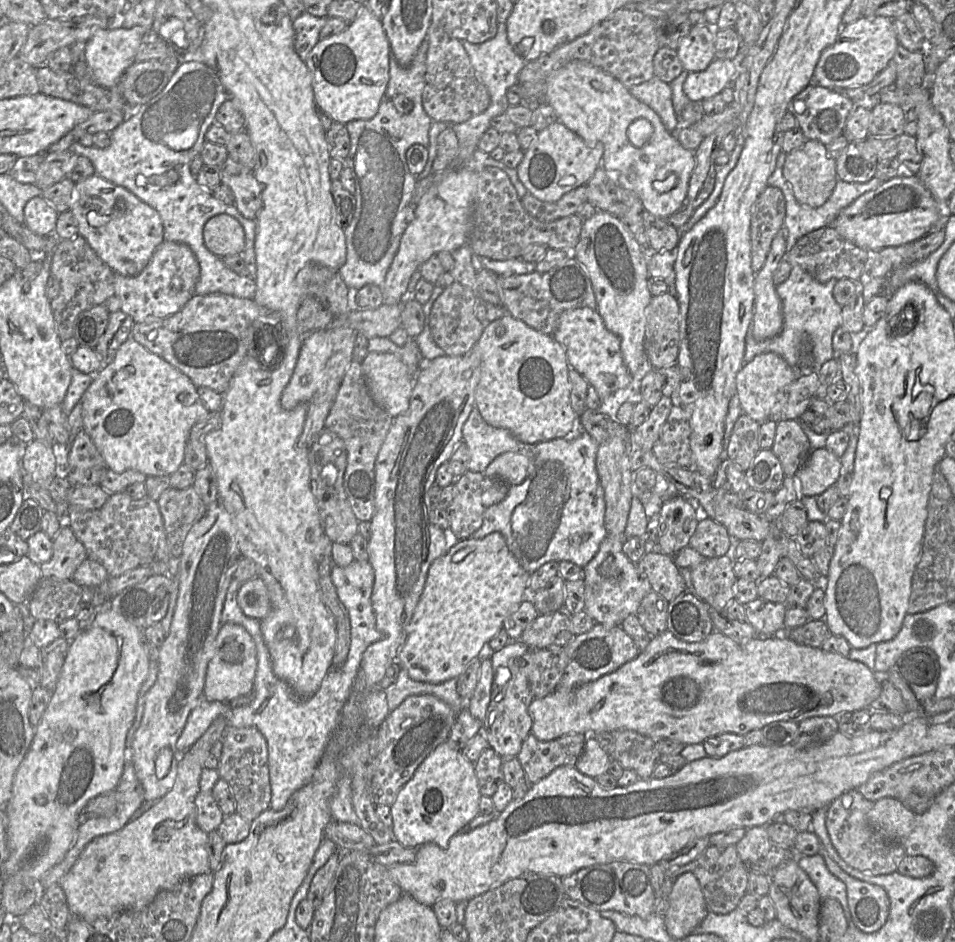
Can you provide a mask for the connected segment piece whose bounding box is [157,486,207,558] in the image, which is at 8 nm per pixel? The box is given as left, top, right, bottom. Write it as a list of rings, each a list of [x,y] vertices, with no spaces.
[[[193,486],[186,489],[170,487],[161,494],[157,503],[170,555],[180,558],[188,532],[204,516],[207,507]]]

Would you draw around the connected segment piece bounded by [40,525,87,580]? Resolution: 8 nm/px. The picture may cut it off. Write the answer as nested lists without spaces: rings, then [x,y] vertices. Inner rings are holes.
[[[63,525],[53,539],[53,554],[51,559],[40,565],[43,578],[72,580],[74,572],[85,559],[87,559],[87,552],[84,545],[76,537],[70,526]]]

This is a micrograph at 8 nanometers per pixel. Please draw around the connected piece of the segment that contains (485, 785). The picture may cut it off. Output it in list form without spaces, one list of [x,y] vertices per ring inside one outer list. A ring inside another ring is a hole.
[[[492,747],[486,748],[475,763],[481,795],[492,797],[498,786],[504,781],[502,758]]]

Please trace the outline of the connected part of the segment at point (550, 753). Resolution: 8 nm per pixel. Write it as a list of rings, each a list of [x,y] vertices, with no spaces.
[[[530,733],[516,757],[528,782],[534,784],[559,766],[576,766],[586,740],[584,733],[568,734],[551,741],[540,741]]]

